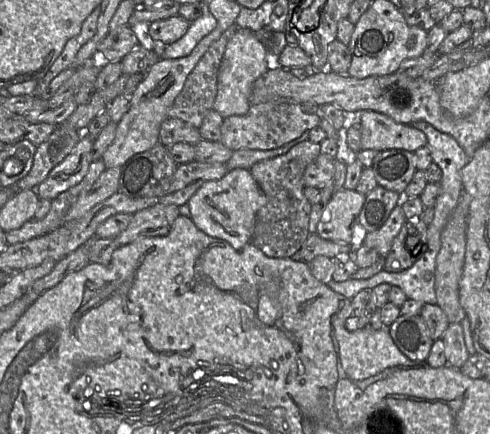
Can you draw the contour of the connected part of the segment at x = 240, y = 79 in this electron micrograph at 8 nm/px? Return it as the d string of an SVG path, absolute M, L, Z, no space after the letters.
M238 28L229 40L217 75L216 110L224 119L244 115L251 107L250 96L254 82L272 68L271 53L261 38L247 28Z

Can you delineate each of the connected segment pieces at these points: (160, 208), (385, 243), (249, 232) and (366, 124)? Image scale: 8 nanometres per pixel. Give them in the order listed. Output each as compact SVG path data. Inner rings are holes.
M156 204L139 210L134 213L128 227L114 239L120 245L127 245L142 238L164 236L179 215L176 205Z
M401 205L395 207L385 224L370 233L360 233L358 243L374 248L380 257L387 257L395 237L407 221Z
M244 168L230 170L221 179L204 183L188 201L197 228L210 237L226 241L236 250L252 244L256 215L265 203L266 197L251 171Z
M375 111L360 112L361 149L377 151L406 150L416 152L427 146L426 135L412 125L397 123Z

